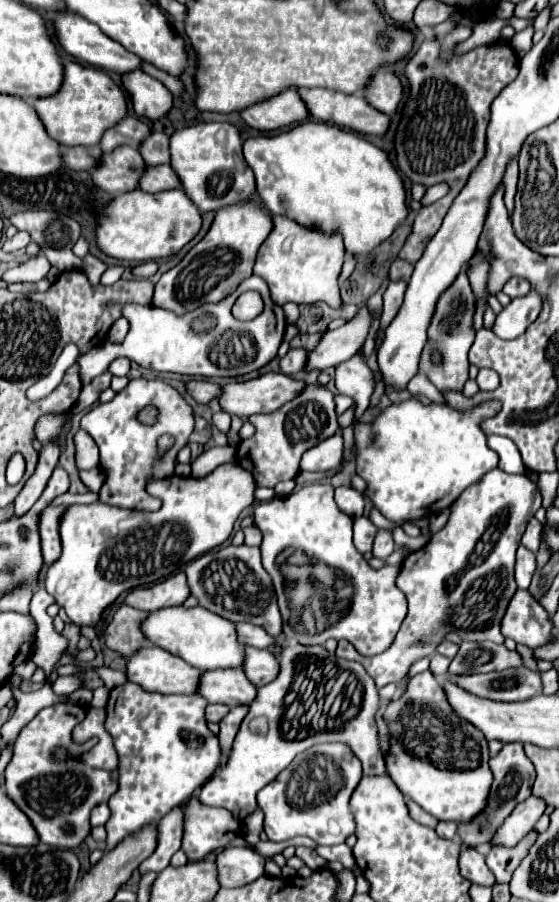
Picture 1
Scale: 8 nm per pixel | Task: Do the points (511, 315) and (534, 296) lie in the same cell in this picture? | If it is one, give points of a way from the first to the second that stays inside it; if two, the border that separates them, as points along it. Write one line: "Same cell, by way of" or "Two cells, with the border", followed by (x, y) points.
Same cell, by way of (523, 307)

